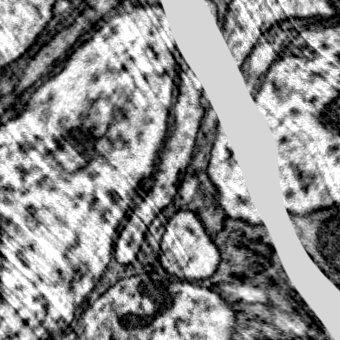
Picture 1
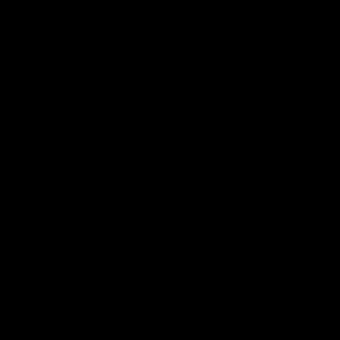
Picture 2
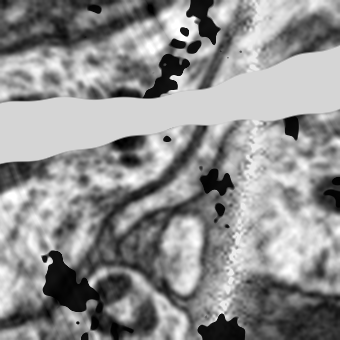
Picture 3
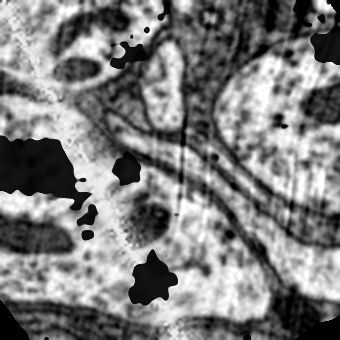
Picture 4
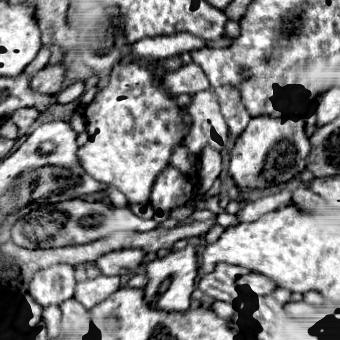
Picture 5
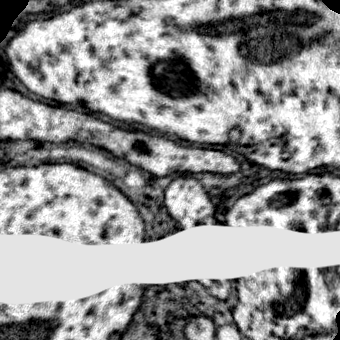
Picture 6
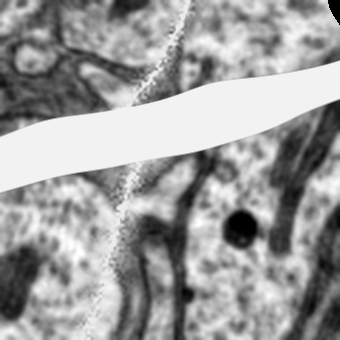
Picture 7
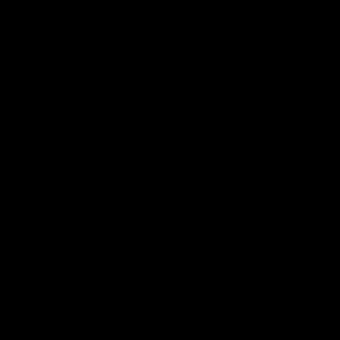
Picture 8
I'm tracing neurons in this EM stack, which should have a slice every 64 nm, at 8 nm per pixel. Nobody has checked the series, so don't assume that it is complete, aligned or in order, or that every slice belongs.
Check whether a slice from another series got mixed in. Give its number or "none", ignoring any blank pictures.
5

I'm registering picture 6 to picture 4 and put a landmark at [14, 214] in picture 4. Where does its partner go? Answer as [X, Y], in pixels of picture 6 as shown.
[304, 61]

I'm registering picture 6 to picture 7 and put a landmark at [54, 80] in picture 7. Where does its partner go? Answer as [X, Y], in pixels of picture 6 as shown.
[191, 303]

